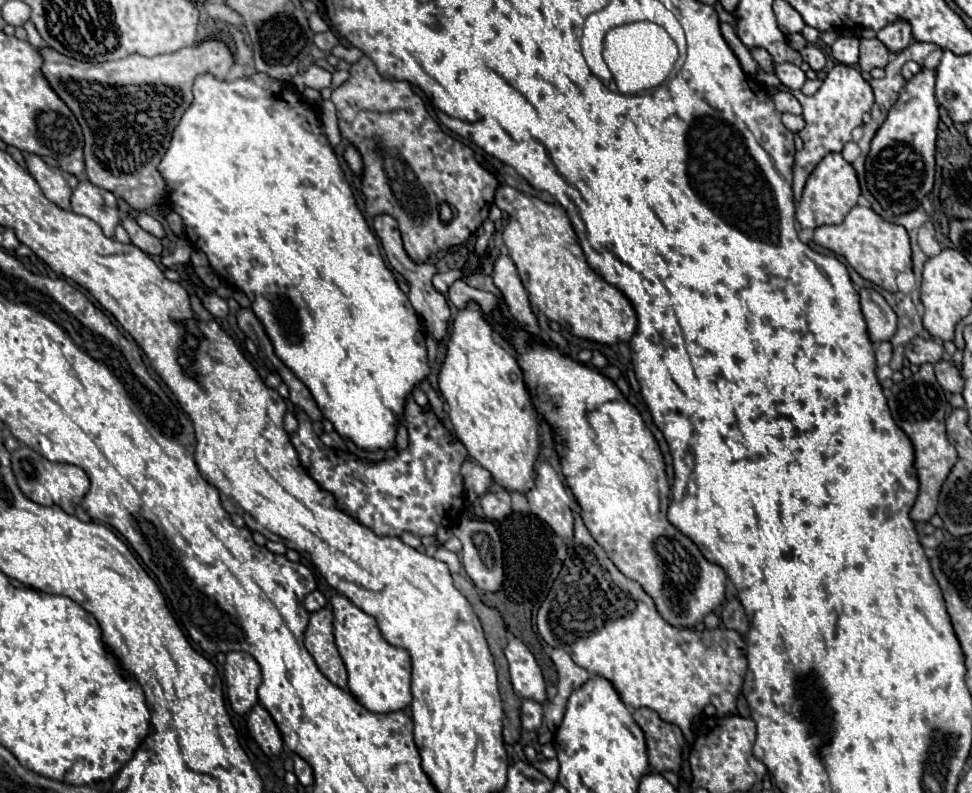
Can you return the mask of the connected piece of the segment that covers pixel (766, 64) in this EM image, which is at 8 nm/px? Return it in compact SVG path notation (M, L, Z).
M752 48L752 56L764 72L774 72L774 64L772 64L768 52L762 52L762 48Z

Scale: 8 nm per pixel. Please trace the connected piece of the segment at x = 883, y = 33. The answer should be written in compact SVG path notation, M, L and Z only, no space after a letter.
M902 20L894 22L894 24L888 24L886 28L882 28L878 32L878 40L890 50L890 52L902 52L910 40L912 40L912 32L910 32L910 26Z

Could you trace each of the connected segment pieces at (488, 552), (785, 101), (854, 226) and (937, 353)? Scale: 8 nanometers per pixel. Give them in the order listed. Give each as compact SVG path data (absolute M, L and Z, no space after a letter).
M464 518L452 528L462 542L462 564L472 582L484 592L496 592L502 586L502 542L492 522Z
M778 92L774 96L774 104L778 112L790 112L790 114L802 114L800 102L794 98L792 92Z
M854 206L842 224L836 226L818 226L814 230L812 238L818 246L832 250L838 256L844 256L846 262L864 278L870 280L872 284L896 292L896 276L900 272L910 272L912 270L912 258L910 258L910 238L908 232L898 226L882 220L872 208L862 208Z
M914 338L910 344L906 344L906 358L916 366L922 366L926 362L934 364L944 358L944 348L938 340Z

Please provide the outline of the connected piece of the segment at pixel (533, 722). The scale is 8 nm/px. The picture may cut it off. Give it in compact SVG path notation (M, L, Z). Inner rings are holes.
M530 698L524 700L520 718L522 718L522 728L538 730L542 724L542 704L536 700L530 700Z

